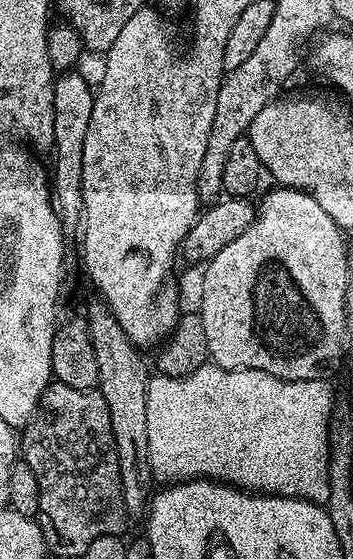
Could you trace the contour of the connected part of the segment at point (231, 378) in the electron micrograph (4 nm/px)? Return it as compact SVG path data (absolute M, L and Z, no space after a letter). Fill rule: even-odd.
M207 364L201 366L187 378L151 377L148 384L148 446L149 460L156 474L170 477L170 480L187 481L192 478L206 477L235 485L246 490L259 490L261 493L280 494L286 497L307 498L324 504L330 495L330 417L333 414L334 395L325 379L300 381L270 374L266 370L241 368L242 370L225 370L222 366Z

